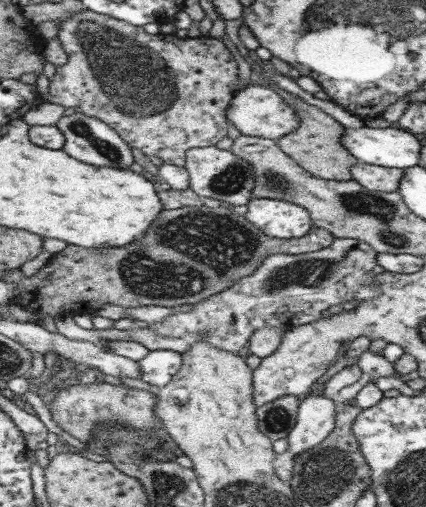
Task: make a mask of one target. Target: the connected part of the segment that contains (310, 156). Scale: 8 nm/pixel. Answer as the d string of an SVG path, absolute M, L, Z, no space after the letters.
M266 73L265 76L264 79L270 80L271 85L264 84L262 80L263 77L259 75L259 79L261 79L260 85L273 89L277 93L281 93L281 96L284 96L285 100L288 101L293 108L297 109L297 113L299 113L299 117L301 117L301 126L299 126L295 132L291 132L291 134L278 140L280 147L284 149L286 153L289 153L289 156L292 156L297 163L303 166L303 168L306 168L307 171L312 172L316 177L327 180L351 180L351 168L354 164L357 164L359 160L340 143L340 138L345 132L343 126L335 120L335 117L329 115L328 112L307 103L307 101L299 98L297 95L295 96L295 94L291 92L285 91L279 84L274 82L273 76L267 75Z

